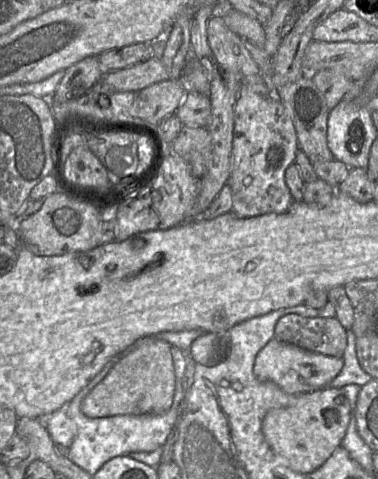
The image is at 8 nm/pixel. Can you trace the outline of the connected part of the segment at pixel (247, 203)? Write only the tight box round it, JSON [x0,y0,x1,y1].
[227,79,298,217]

